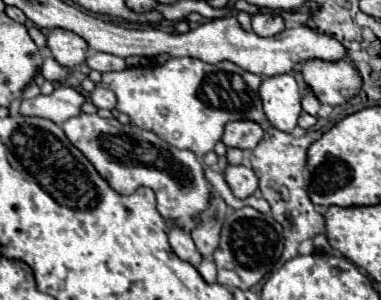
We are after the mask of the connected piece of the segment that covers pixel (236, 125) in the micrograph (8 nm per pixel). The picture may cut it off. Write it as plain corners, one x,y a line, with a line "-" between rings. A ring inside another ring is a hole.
233,121
225,125
223,143
227,147
239,147
239,149
255,149
257,143
263,137
261,125
253,121

